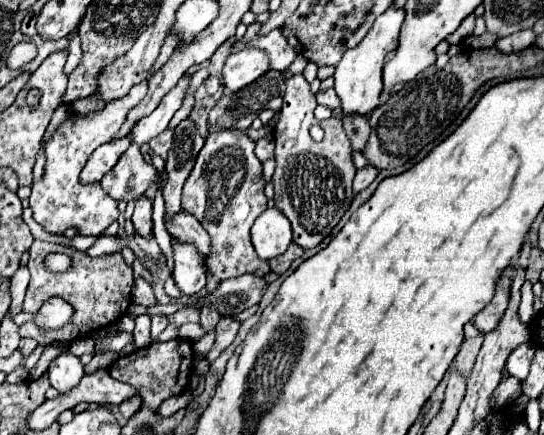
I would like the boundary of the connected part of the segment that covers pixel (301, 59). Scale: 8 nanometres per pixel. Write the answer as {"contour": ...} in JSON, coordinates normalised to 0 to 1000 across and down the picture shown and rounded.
{"contour":[[[550,124],[540,143],[531,152],[529,163],[526,161],[520,170],[522,182],[533,179],[539,170],[553,170],[563,149],[566,147],[568,138],[564,138],[559,129]]]}

